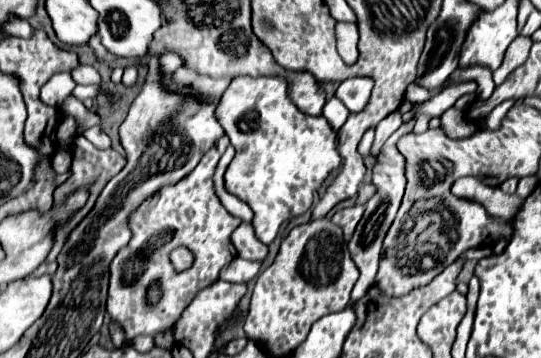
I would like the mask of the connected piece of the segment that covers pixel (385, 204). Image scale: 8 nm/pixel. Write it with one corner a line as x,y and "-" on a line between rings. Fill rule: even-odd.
415,116
407,122
401,124
401,128
385,142
385,146
381,148
379,156
377,156
377,164
373,168
373,186
377,188
375,194
365,202
365,214
363,218
359,220
357,228
355,228
355,234
349,242
349,252
351,252
351,258
353,262
357,264
359,268
359,280
353,288
353,294
357,300
361,300
361,296
367,294
367,290
375,284
375,274
377,274
377,264
379,264
379,256
381,256
381,244
383,244
383,238
399,210
399,204
401,204
401,198
403,198
403,190
405,190
405,156
401,152
397,152
397,140
405,134
409,134
415,126

